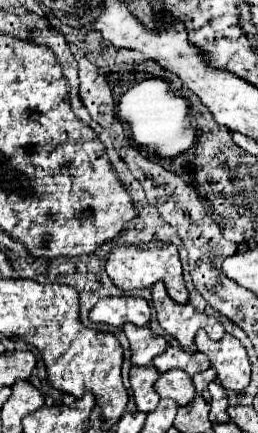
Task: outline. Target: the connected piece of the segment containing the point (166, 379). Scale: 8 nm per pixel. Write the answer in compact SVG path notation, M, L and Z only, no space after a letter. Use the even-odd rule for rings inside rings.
M180 369L162 373L160 379L156 381L156 391L160 397L170 397L178 405L188 405L196 397L190 375L180 371Z

